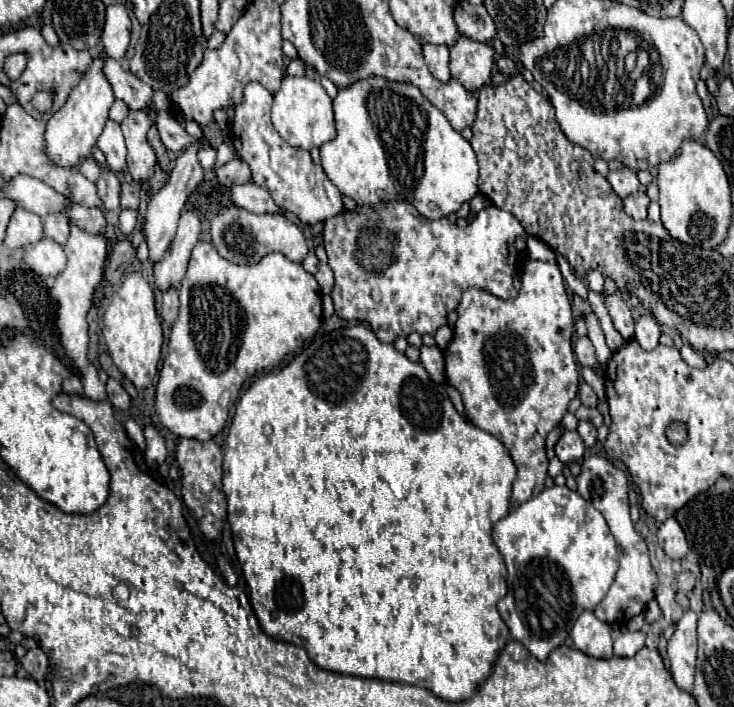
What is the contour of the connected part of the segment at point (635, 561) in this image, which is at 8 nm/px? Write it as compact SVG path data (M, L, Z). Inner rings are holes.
M591 455L583 461L581 465L581 473L577 477L577 493L587 499L589 503L595 505L595 509L599 509L617 541L617 549L619 549L619 569L617 575L607 591L607 595L603 597L603 601L593 609L593 613L609 623L609 625L623 625L627 623L631 617L639 615L647 601L653 599L655 595L655 583L657 577L653 573L653 567L649 563L649 553L647 553L647 545L643 541L643 537L635 531L633 521L629 517L629 507L627 507L627 477L621 469L617 469L609 459L599 457L599 455Z

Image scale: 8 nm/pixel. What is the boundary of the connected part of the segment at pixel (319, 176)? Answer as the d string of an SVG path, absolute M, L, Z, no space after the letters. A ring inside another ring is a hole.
M251 81L243 91L243 101L235 105L231 119L231 141L239 159L253 171L253 183L265 187L281 211L295 215L301 223L315 225L345 211L339 189L327 179L321 165L311 161L309 151L287 145L271 123L273 95L257 81Z

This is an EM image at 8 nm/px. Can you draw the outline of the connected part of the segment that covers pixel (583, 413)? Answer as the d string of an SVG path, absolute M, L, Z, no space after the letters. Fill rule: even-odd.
M581 405L575 412L575 416L580 421L591 421L595 428L599 428L603 424L603 416L596 408Z

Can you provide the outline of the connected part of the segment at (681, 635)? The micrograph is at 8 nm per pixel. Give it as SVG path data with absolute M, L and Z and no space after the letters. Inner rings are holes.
M687 611L679 621L673 637L667 643L667 655L671 661L671 675L675 683L691 691L695 679L697 661L697 613Z

